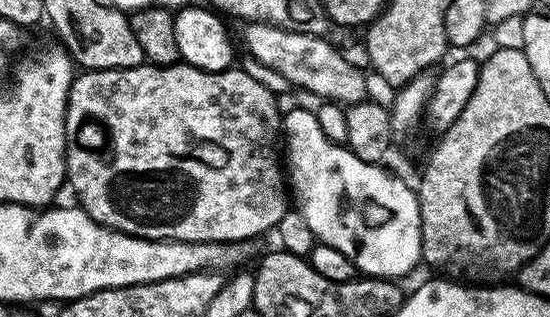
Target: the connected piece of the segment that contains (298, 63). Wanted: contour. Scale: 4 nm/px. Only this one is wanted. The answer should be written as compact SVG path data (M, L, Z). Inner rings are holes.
M246 22L245 27L245 47L249 50L248 54L256 63L267 65L269 69L275 69L294 88L302 87L305 91L310 91L313 95L318 95L318 100L330 103L340 103L348 105L351 103L361 103L367 98L365 91L365 75L349 59L344 59L331 44L328 38L320 35L308 35L307 33L295 33L282 27L273 27L270 23Z

